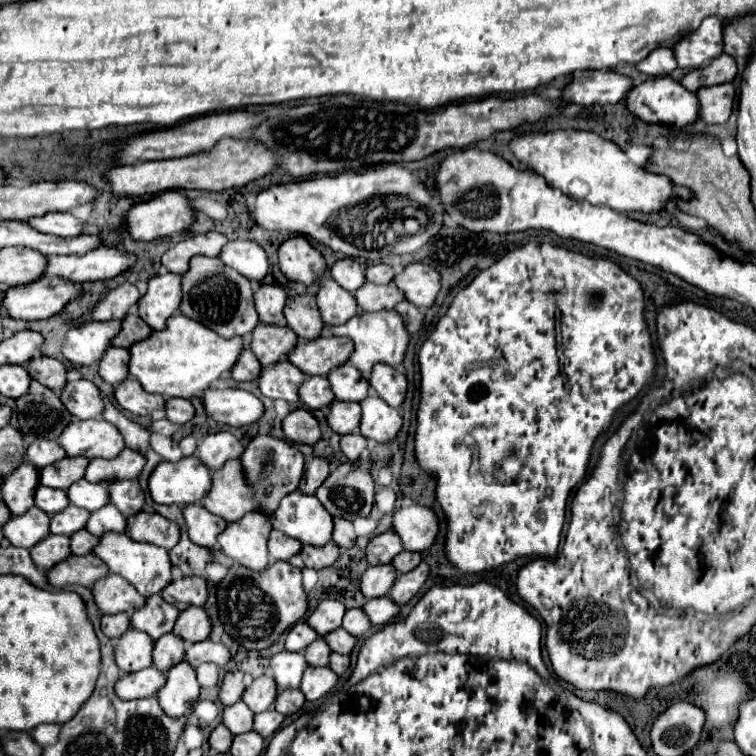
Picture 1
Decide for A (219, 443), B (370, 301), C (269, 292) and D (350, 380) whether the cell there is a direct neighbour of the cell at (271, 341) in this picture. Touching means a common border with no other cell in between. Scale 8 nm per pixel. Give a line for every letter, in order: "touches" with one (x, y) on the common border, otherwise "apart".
A: apart
B: apart
C: touches (273, 324)
D: apart

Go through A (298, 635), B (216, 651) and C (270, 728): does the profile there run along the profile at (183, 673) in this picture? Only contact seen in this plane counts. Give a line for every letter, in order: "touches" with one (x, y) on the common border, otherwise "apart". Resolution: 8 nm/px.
A: apart
B: touches (189, 663)
C: apart

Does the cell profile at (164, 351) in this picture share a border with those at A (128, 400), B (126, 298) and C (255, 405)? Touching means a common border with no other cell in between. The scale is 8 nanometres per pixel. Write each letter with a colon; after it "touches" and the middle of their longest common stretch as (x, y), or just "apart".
A: touches (146, 390)
B: apart
C: touches (207, 389)

